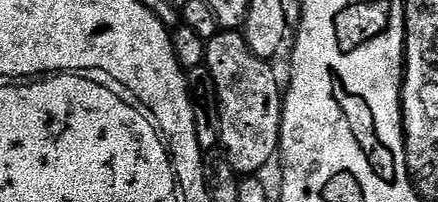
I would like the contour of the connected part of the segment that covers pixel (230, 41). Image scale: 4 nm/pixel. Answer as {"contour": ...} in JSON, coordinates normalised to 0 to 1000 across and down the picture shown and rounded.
{"contour":[[[500,158],[475,193],[468,238],[466,322],[477,327],[486,426],[495,441],[495,525],[505,540],[505,703],[514,718],[511,777],[550,871],[578,871],[614,797],[630,787],[642,713],[642,510],[646,426],[632,406],[621,322],[607,292],[582,277],[559,213],[550,158]]]}

